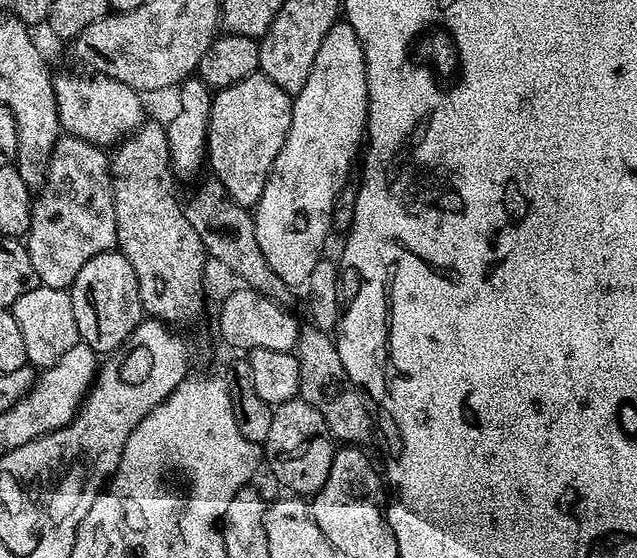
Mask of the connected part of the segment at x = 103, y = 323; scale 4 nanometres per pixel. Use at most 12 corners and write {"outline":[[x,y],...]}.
{"outline":[[120,250],[91,257],[68,292],[80,342],[116,351],[142,322]]}

